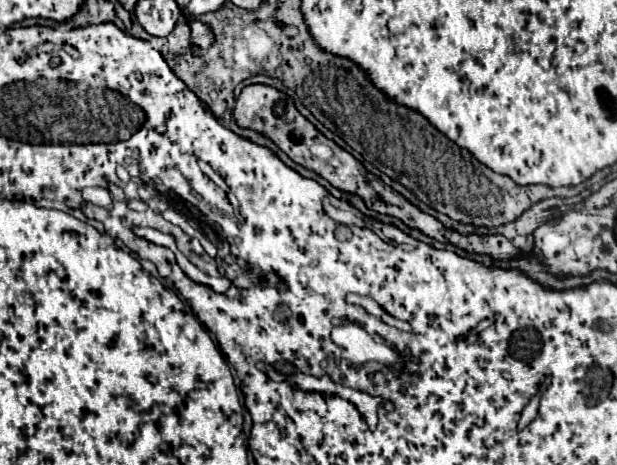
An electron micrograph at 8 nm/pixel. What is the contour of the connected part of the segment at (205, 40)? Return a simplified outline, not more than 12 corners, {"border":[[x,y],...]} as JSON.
{"border":[[192,22],[192,42],[206,50],[214,42],[212,30]]}

